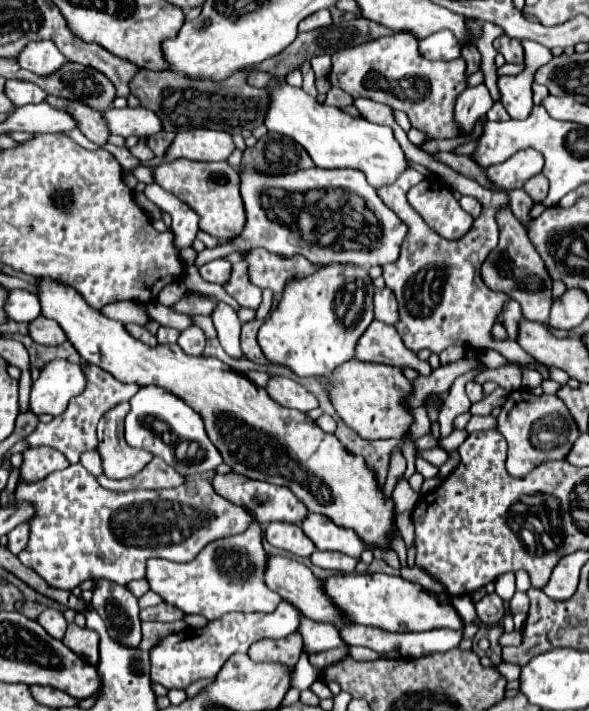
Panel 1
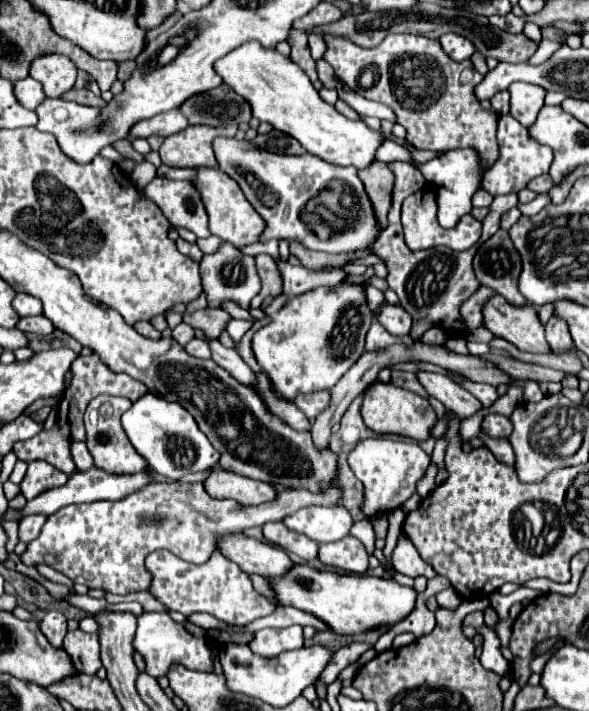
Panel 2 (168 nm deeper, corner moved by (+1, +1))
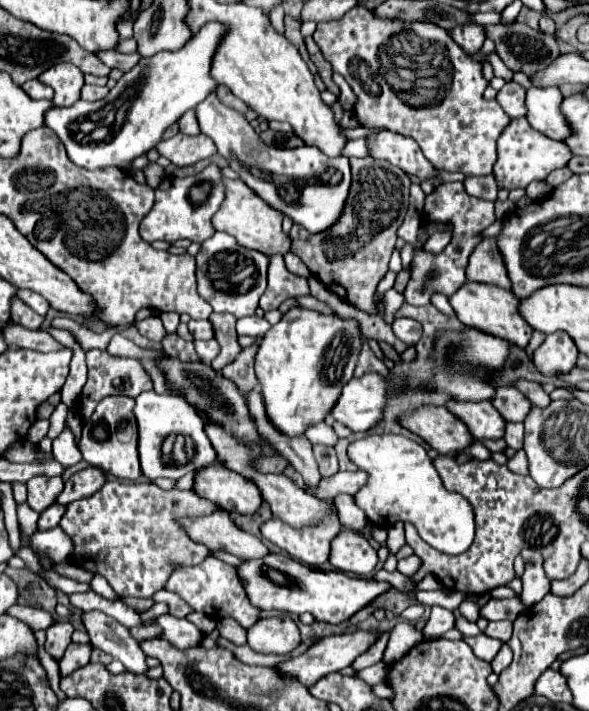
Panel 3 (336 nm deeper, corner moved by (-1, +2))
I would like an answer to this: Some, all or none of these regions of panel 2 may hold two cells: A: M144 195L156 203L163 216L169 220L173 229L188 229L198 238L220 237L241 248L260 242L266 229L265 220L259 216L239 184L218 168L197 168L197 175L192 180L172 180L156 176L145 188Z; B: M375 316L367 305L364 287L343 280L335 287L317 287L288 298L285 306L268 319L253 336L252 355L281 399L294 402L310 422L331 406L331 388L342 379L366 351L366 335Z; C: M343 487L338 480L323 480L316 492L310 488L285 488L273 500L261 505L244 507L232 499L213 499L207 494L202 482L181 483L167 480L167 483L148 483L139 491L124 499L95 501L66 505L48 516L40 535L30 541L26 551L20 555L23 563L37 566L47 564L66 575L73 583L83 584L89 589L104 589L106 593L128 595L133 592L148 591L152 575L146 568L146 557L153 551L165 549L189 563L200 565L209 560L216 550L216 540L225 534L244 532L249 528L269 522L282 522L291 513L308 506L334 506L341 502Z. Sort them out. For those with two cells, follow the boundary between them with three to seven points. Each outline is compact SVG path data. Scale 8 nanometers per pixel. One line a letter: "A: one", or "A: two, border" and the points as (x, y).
A: two, border (192, 180), (191, 182), (201, 196), (207, 216), (208, 231), (212, 235)
B: two, border (329, 390), (324, 389), (301, 393), (294, 402)
C: one

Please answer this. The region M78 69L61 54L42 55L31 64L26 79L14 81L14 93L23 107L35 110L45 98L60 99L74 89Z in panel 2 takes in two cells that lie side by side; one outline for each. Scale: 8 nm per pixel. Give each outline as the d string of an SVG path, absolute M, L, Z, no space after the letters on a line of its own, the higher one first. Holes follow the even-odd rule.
M42 55L31 64L29 76L43 85L46 98L60 99L74 89L78 69L67 56Z
M31 76L14 81L14 93L19 103L29 110L35 110L46 98L43 85Z

